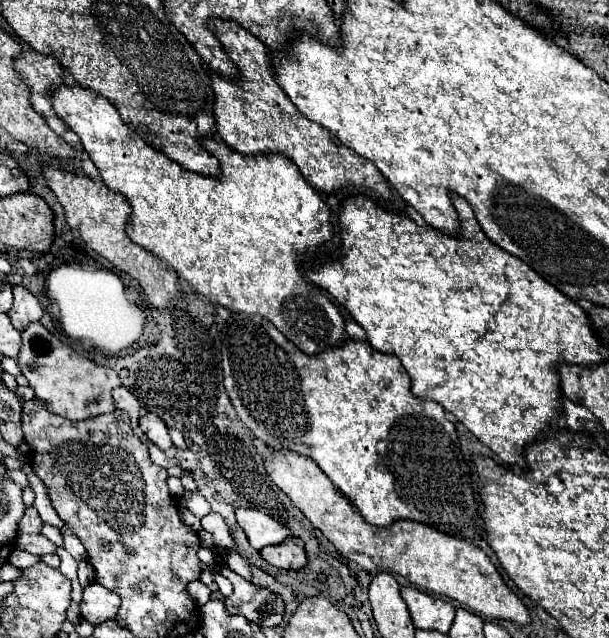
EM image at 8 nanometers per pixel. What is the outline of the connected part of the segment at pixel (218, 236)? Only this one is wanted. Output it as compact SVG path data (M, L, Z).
M61 84L51 94L51 106L55 114L79 136L103 182L111 190L127 196L131 216L125 232L135 244L165 260L189 282L197 294L203 294L207 300L221 304L231 312L261 314L305 354L317 354L319 350L343 344L343 316L335 304L327 300L327 294L319 286L307 282L297 268L297 258L301 252L305 252L309 246L319 246L331 240L333 232L329 224L329 208L287 156L277 152L255 156L241 154L231 150L223 140L201 138L201 146L219 160L221 172L217 176L193 174L169 160L163 152L145 144L119 120L121 116L117 108L105 96L93 90L81 88L79 84Z

